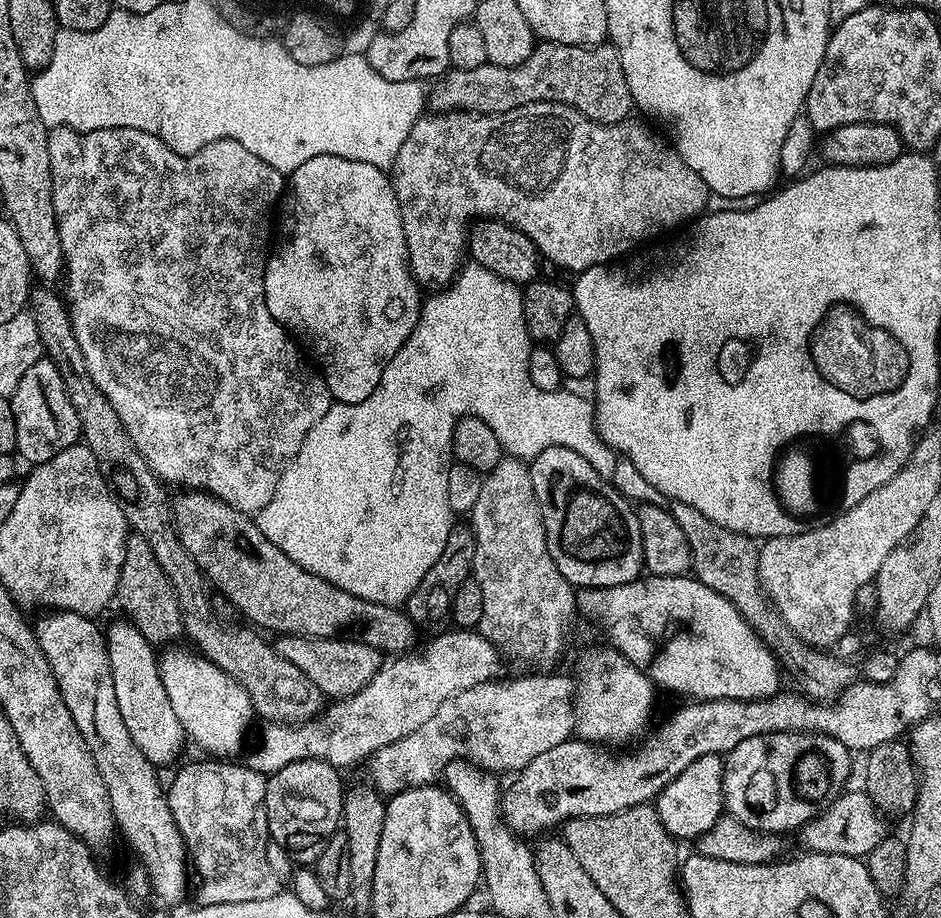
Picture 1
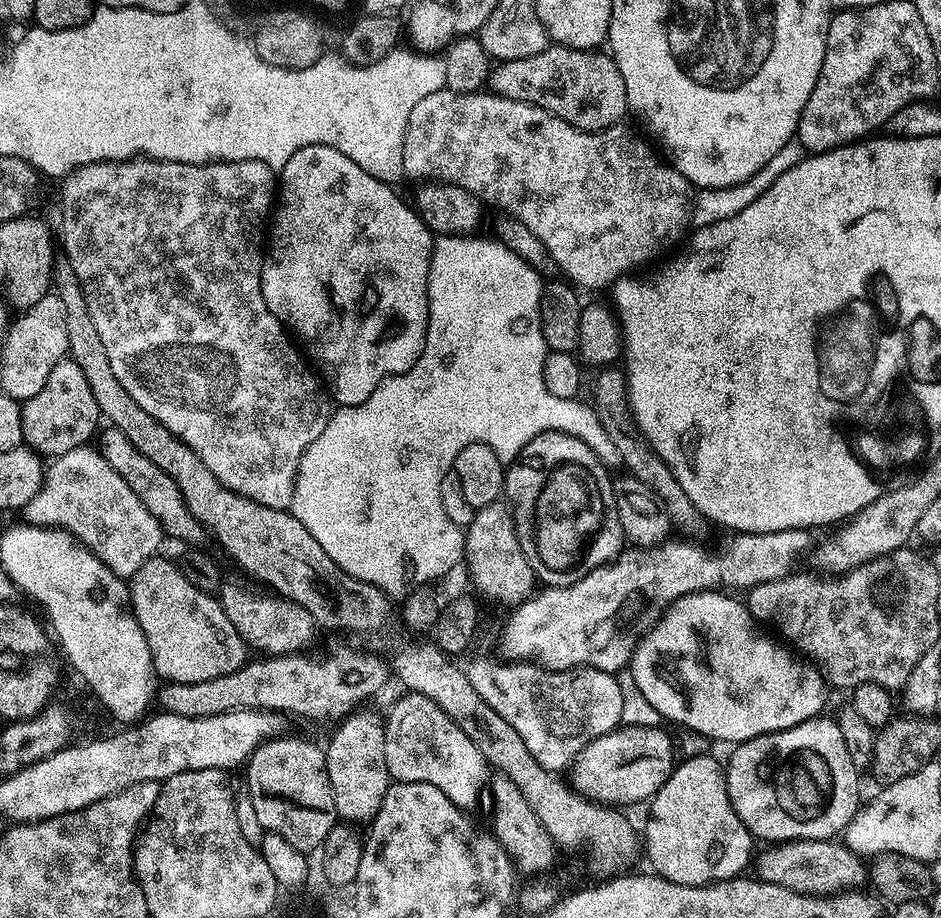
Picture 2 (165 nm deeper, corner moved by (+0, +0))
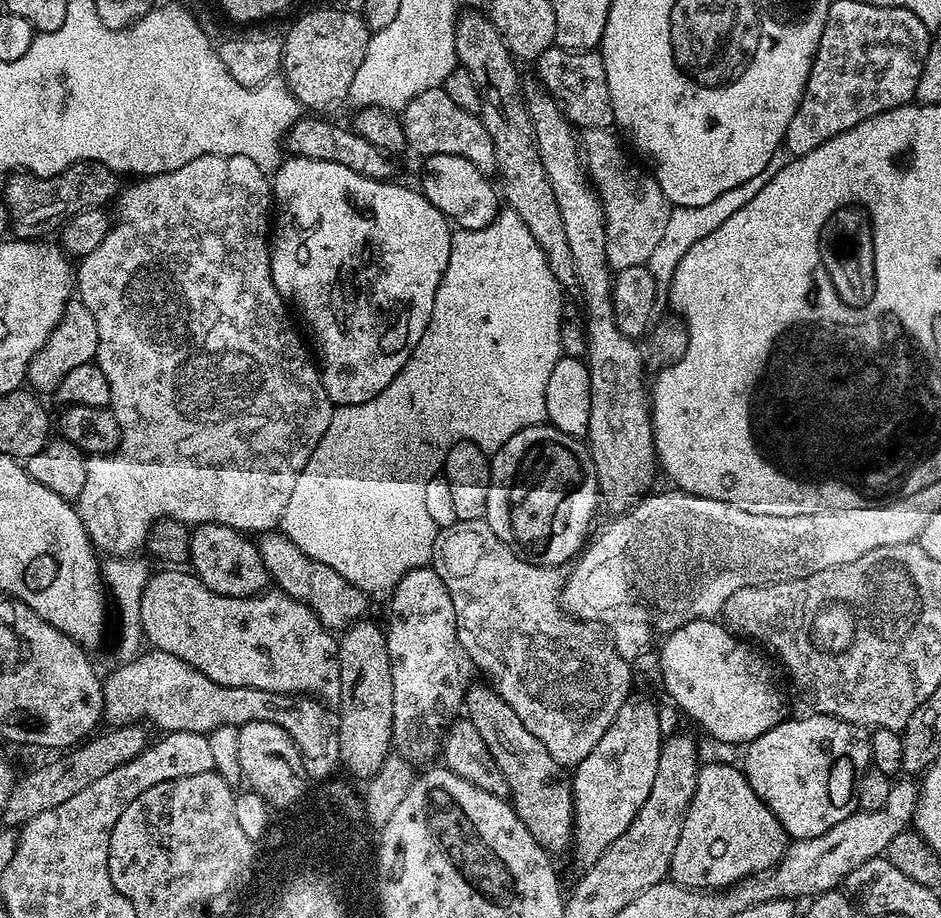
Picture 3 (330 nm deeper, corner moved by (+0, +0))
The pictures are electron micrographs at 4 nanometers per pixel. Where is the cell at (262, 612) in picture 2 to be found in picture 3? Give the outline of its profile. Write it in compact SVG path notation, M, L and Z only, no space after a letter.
M197 524L191 529L191 534L188 555L191 571L210 590L223 596L258 596L269 587L270 577L260 557L260 549L253 541L252 544L248 541L251 539L245 533L221 524Z

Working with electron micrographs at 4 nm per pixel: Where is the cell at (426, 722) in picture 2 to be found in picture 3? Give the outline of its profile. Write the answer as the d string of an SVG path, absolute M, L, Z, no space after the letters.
M431 566L407 572L391 589L391 596L389 624L386 624L392 675L392 722L396 725L391 747L403 760L419 766L435 752L437 755L438 733L451 725L464 707L465 685L460 684L462 656L456 642L454 604L450 602L450 590L446 590L442 578L438 578Z

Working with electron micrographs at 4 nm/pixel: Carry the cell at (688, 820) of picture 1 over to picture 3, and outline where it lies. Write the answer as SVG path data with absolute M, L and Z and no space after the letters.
M705 763L696 774L696 789L692 801L688 803L688 810L684 813L680 837L672 855L670 876L683 888L723 890L748 876L770 870L784 856L789 843L788 833L780 825L778 818L764 805L762 798L754 794L739 767Z

